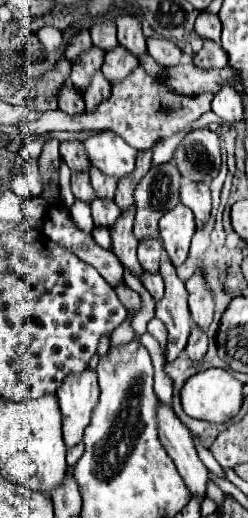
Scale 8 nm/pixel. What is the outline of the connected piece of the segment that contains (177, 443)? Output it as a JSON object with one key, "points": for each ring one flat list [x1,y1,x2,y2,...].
{"points":[[158,404,158,426,160,426,158,436,162,440,162,446,166,448,168,456,174,460,180,476,184,478,190,490,190,496,204,500,210,472,196,454,194,442,190,438,190,430,178,420,174,410,166,404]]}

